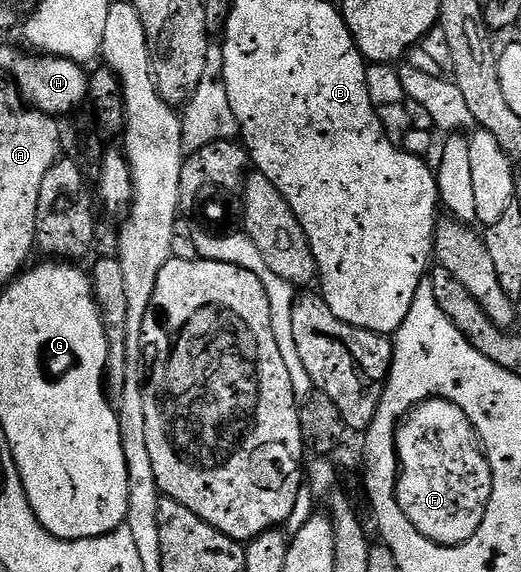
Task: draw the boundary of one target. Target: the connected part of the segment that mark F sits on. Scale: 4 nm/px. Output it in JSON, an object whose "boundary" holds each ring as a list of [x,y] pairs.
{"boundary":[[[431,398],[427,402],[421,402],[400,422],[399,429],[395,432],[395,453],[399,459],[399,479],[395,495],[399,501],[401,512],[405,512],[409,524],[413,524],[413,528],[417,528],[417,532],[421,532],[421,536],[442,546],[460,546],[465,540],[472,538],[477,532],[477,528],[481,528],[481,520],[485,520],[485,512],[493,492],[493,476],[491,475],[491,465],[487,463],[487,455],[469,416],[465,416],[465,412],[461,412],[461,408],[457,408],[457,404],[446,402],[443,398]]]}

